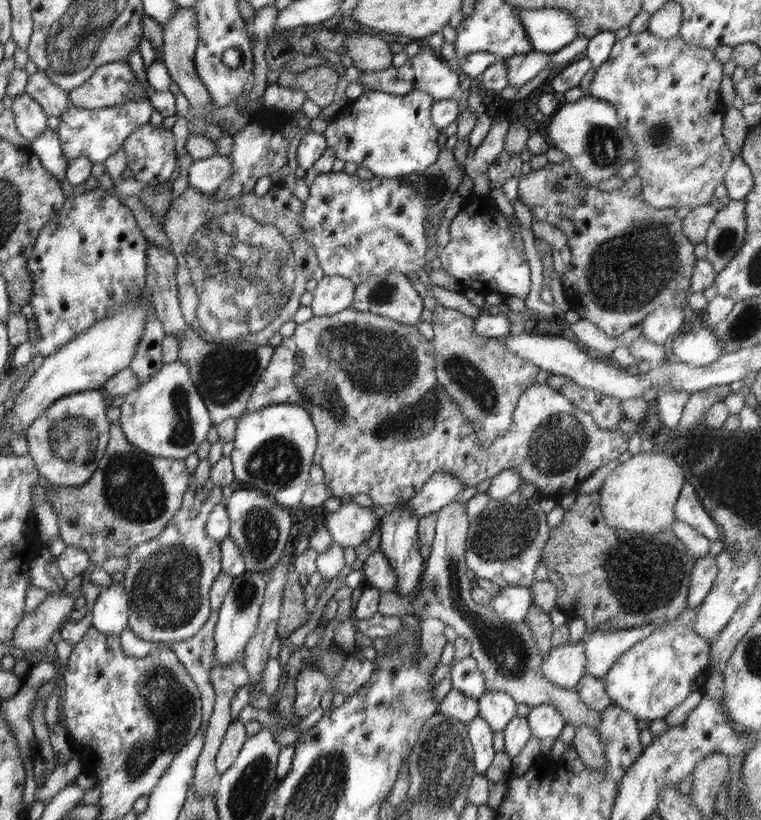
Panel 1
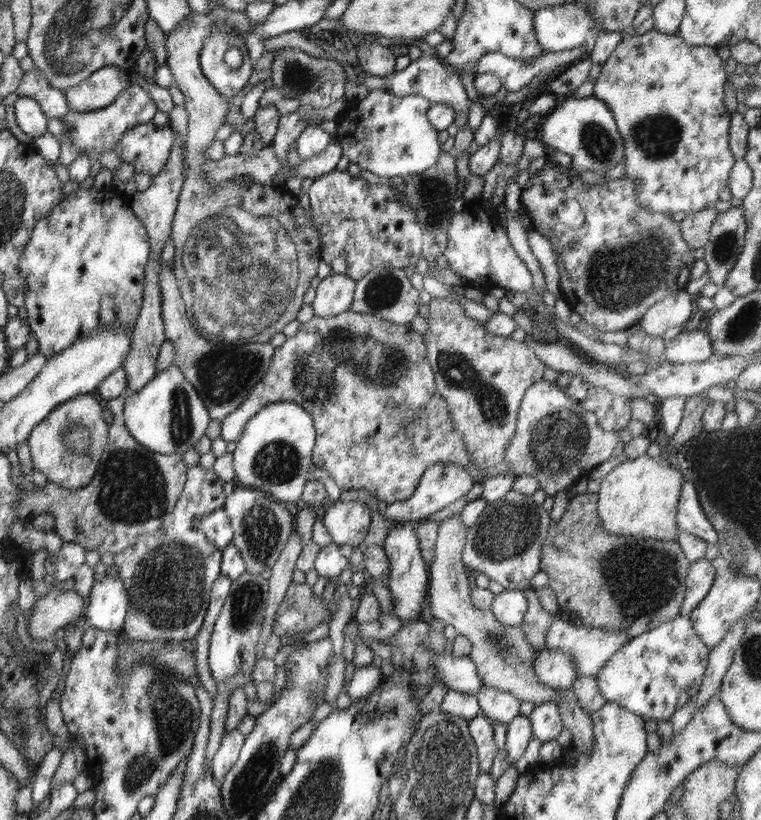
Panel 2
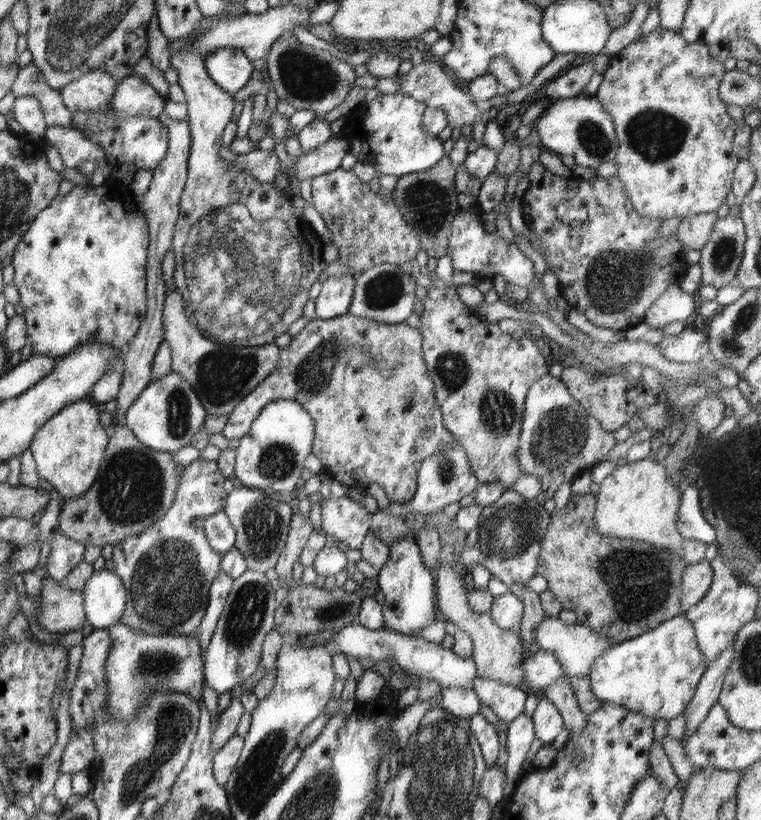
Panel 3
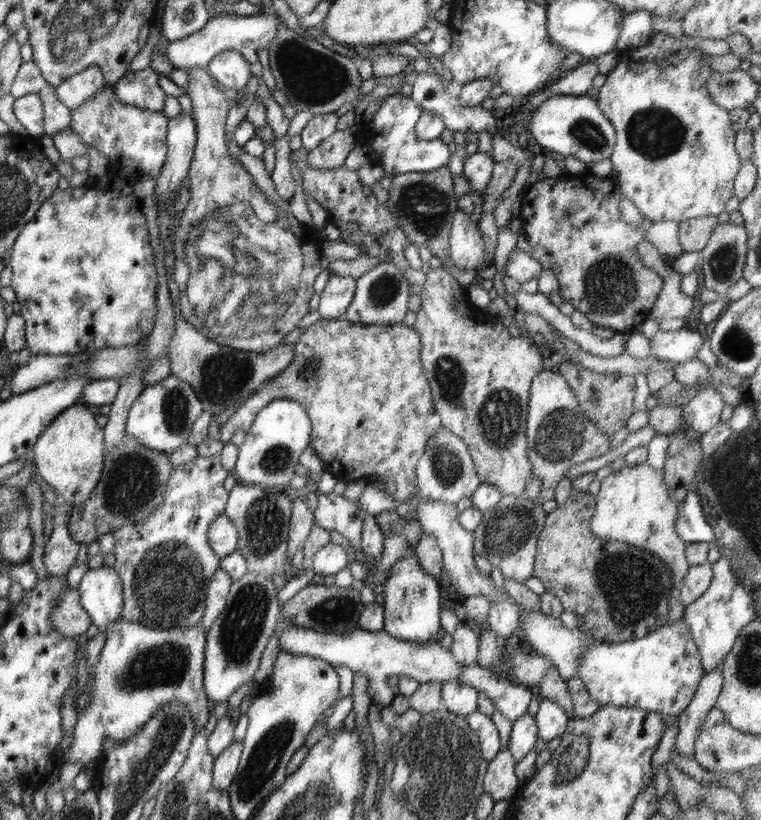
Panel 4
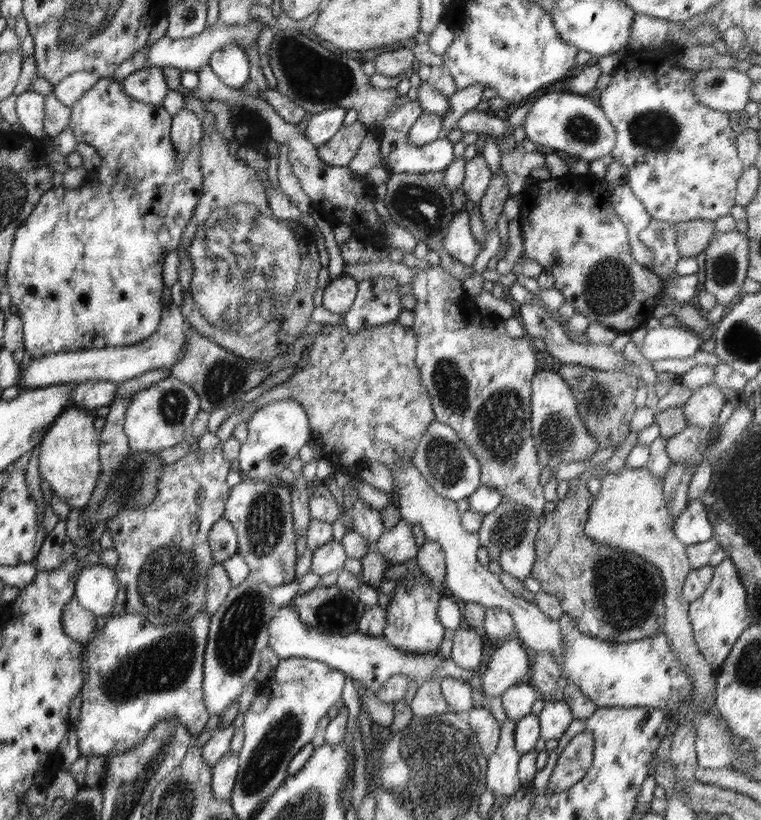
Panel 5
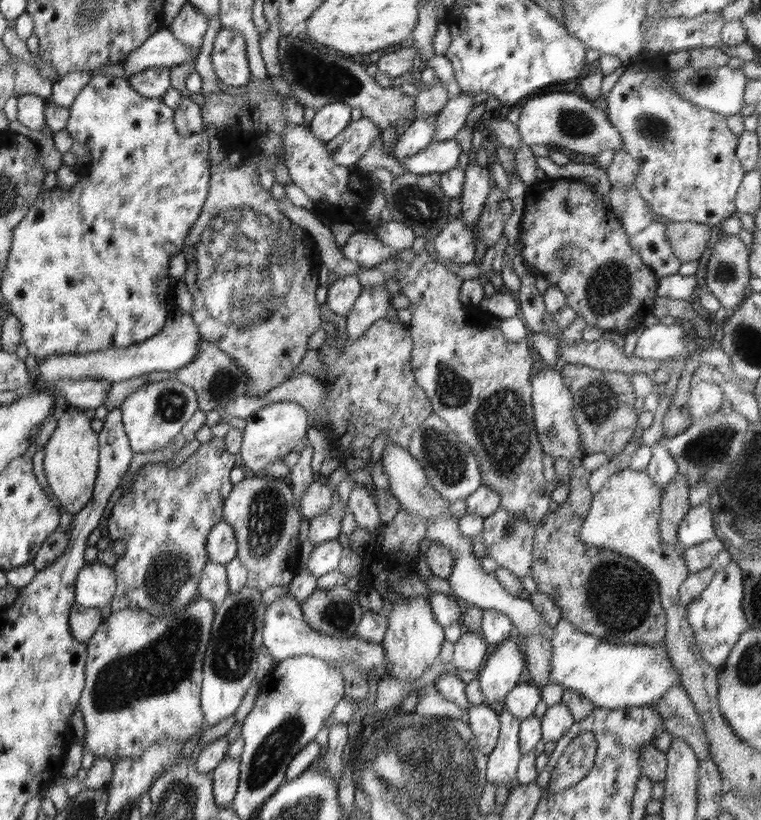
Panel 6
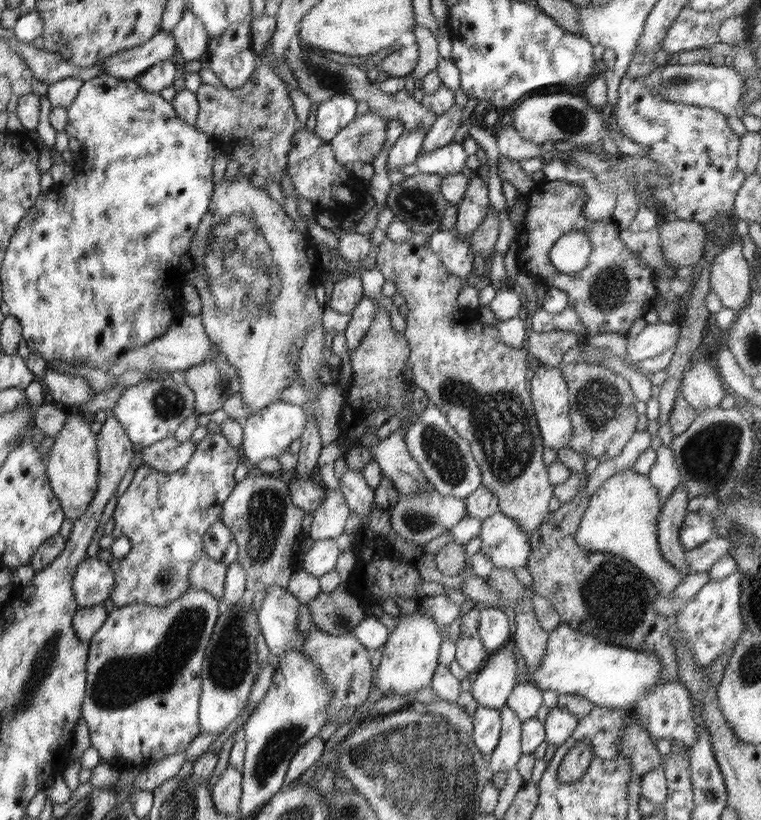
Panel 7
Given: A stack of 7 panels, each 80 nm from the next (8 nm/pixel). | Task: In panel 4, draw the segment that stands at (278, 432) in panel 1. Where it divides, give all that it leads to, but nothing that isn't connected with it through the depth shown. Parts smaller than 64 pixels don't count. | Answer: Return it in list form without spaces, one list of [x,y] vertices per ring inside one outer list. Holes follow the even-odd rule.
[[[295,400],[270,401],[258,412],[250,432],[246,433],[245,440],[239,447],[234,466],[234,477],[238,483],[258,486],[272,493],[284,493],[296,474],[294,468],[299,464],[300,455],[310,445],[312,427],[308,413]]]

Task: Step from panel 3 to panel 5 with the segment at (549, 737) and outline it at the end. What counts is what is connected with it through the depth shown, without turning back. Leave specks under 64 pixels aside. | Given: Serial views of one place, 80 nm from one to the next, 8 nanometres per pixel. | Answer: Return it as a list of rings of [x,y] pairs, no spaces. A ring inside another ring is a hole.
[[[545,701],[544,708],[537,716],[542,740],[558,740],[566,733],[574,720],[566,701]]]

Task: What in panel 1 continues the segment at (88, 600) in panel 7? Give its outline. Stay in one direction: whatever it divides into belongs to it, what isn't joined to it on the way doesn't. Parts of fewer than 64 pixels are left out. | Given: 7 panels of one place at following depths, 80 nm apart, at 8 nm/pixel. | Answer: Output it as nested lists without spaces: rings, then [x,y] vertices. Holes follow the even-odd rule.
[[[111,584],[102,590],[92,608],[91,626],[106,635],[120,636],[128,628],[129,597],[123,585]]]

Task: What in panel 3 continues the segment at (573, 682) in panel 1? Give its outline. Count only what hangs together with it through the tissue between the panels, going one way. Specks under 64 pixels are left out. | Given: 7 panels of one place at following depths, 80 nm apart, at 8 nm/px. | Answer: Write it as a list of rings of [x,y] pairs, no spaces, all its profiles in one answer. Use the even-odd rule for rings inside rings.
[[[534,648],[528,654],[523,662],[523,671],[527,685],[537,689],[552,686],[559,678],[564,678],[566,675],[558,657],[540,648]]]

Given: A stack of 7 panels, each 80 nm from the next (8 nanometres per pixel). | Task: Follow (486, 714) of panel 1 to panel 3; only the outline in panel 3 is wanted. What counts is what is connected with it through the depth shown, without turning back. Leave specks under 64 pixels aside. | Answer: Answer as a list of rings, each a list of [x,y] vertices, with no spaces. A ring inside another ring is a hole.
[[[475,676],[471,688],[476,691],[484,706],[488,706],[498,718],[508,724],[523,713],[528,694],[523,691],[522,687]]]

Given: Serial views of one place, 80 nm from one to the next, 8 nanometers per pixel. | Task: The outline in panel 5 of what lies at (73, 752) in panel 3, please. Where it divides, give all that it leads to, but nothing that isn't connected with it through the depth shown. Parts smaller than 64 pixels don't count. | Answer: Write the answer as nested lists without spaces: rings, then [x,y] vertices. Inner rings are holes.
[[[205,610],[198,612],[196,616],[184,620],[182,623],[165,624],[164,626],[154,626],[141,614],[121,614],[112,615],[104,627],[94,633],[91,640],[87,642],[88,646],[88,677],[86,683],[82,687],[82,706],[80,715],[78,717],[78,726],[76,726],[76,733],[78,733],[78,748],[82,756],[104,756],[126,752],[130,750],[136,743],[142,742],[154,725],[161,720],[175,720],[178,724],[182,724],[190,734],[196,734],[207,720],[210,720],[211,714],[208,712],[207,706],[204,702],[203,695],[203,656],[205,653],[208,633],[209,633],[210,616]]]

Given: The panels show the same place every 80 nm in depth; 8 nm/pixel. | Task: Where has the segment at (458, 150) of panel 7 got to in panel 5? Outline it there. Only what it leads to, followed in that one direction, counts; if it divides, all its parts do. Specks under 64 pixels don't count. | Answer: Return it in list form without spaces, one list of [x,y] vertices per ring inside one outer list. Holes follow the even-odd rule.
[[[398,95],[396,109],[398,112],[392,112],[386,116],[386,120],[382,122],[381,130],[377,133],[380,152],[384,160],[386,169],[392,173],[425,173],[434,171],[445,171],[454,158],[454,144],[447,139],[446,136],[440,136],[434,142],[418,145],[409,141],[409,130],[414,126],[414,123],[424,114],[423,109],[418,102],[409,100],[406,95]]]

